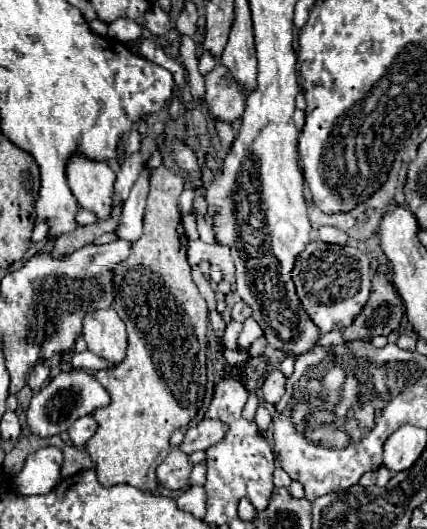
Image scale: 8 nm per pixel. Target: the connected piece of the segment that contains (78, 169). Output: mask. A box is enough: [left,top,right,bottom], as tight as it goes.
[68,153,116,221]

